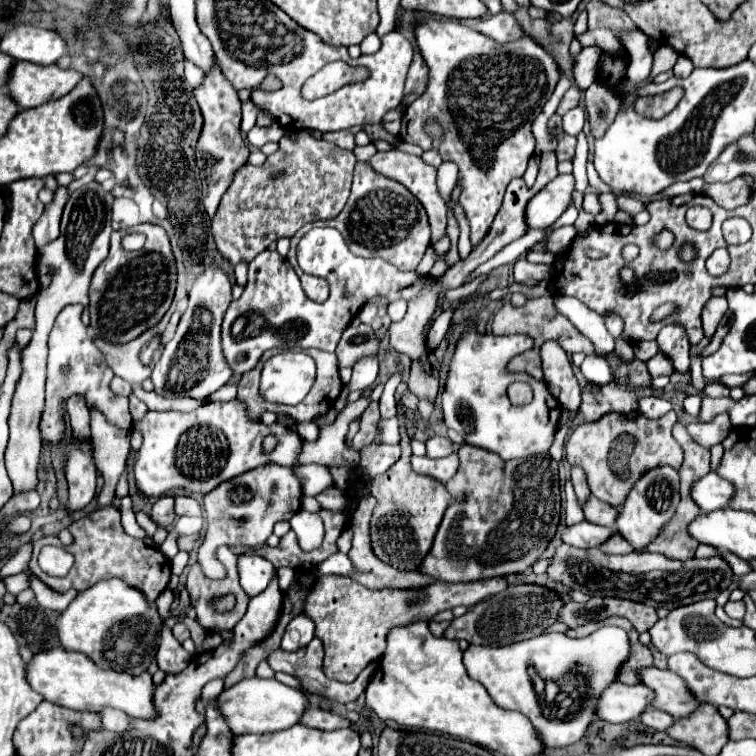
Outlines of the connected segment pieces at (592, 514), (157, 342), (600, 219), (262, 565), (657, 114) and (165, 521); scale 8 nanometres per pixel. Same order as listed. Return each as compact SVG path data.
M594 496L588 498L588 502L584 504L584 516L588 522L592 524L600 524L600 526L608 526L612 528L618 520L618 510L610 504L604 504L602 500L596 500Z
M154 336L154 338L140 350L140 362L146 364L146 366L150 366L150 364L152 364L152 358L154 358L154 354L160 350L160 346L162 346L162 336Z
M608 192L608 194L600 194L600 204L602 204L602 212L596 216L596 224L606 224L614 220L614 214L618 212L618 202L616 202L616 194Z
M240 556L238 558L238 572L240 572L240 584L248 596L260 594L276 576L276 568L272 562L268 562L262 556Z
M672 88L664 94L658 96L640 96L634 104L636 112L646 116L646 118L662 118L664 114L668 114L684 96L682 88Z
M162 496L154 502L152 506L152 512L150 512L150 518L154 520L154 524L162 530L168 530L174 520L176 520L176 514L174 514L174 504L172 504L172 496Z

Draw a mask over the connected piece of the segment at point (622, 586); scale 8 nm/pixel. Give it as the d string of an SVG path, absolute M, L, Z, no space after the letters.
M562 544L556 548L552 566L548 568L548 576L570 586L572 590L586 592L588 596L624 598L666 610L674 610L678 606L686 606L706 598L714 600L722 590L732 584L734 578L730 564L720 554L710 558L684 560L680 564L680 570L682 572L674 572L674 560L664 554L632 552L626 556L610 556L602 554L598 548L576 548Z

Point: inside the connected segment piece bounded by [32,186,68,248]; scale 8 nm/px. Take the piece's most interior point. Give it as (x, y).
(47, 228)

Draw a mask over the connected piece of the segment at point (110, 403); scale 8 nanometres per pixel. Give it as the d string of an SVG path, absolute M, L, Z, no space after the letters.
M68 304L56 318L54 328L48 338L48 380L46 380L46 406L42 412L42 440L50 444L58 444L64 438L64 418L60 412L62 400L70 398L72 394L84 394L88 408L96 406L112 424L122 428L132 426L132 416L128 412L128 398L116 396L110 390L112 370L108 368L104 354L94 346L94 340L88 336L86 326L82 324L80 304Z

